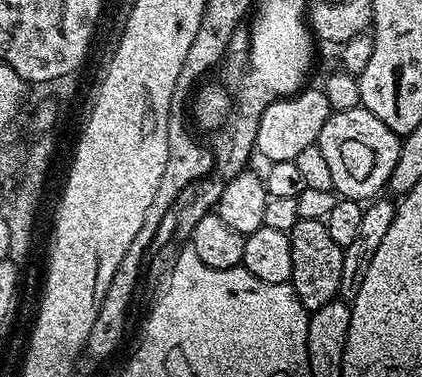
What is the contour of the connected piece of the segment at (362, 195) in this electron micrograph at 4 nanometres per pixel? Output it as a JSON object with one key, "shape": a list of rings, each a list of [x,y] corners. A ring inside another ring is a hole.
{"shape":[[[362,106],[330,114],[317,146],[330,166],[334,192],[363,203],[376,198],[387,186],[399,157],[402,140],[379,118]],[[382,189],[382,191],[380,191]]]}

